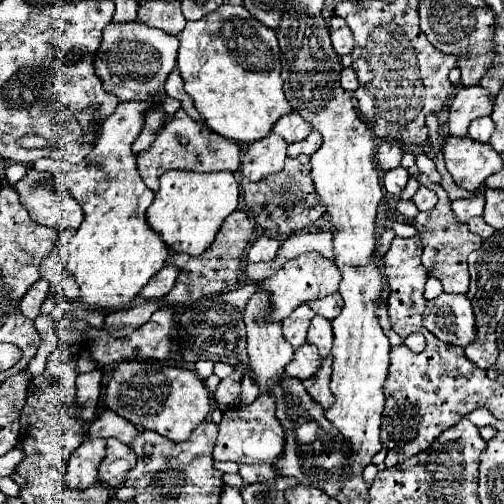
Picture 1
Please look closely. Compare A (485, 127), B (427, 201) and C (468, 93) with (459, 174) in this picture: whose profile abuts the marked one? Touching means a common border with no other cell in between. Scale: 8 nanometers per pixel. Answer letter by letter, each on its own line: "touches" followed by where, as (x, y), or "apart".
A: touches (477, 140)
B: apart
C: touches (456, 135)

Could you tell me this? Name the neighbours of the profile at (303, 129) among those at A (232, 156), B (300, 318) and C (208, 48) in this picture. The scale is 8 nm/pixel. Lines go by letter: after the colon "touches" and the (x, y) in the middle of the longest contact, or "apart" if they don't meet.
A: apart
B: apart
C: touches (280, 119)

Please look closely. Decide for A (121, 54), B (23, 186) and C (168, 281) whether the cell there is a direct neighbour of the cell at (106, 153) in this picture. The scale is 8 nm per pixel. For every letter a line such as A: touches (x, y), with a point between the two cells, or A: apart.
A: touches (143, 99)
B: touches (63, 189)
C: touches (149, 280)

